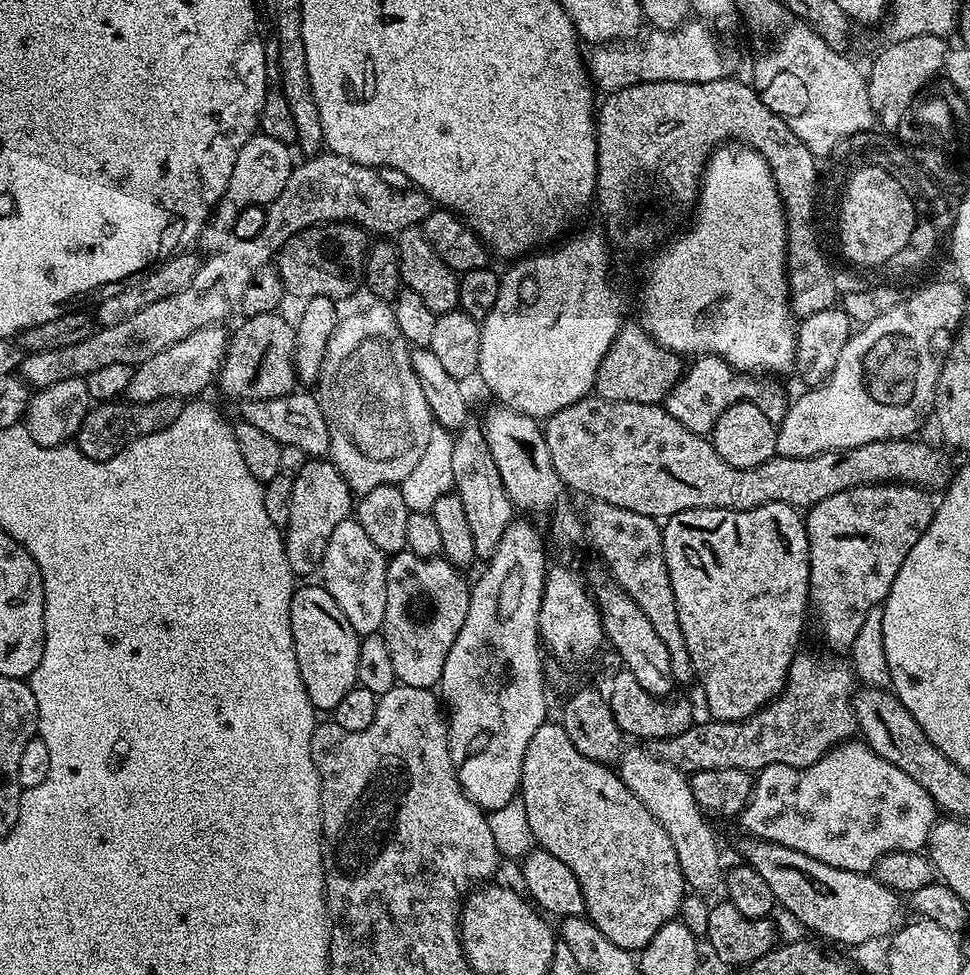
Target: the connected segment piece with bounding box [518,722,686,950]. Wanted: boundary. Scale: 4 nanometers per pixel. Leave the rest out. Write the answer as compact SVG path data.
M546 722L534 730L534 738L530 738L522 762L518 796L526 806L533 841L543 851L554 854L558 862L574 870L574 878L578 878L578 886L582 886L588 919L606 934L606 938L610 938L610 942L614 942L614 946L629 950L645 948L662 926L679 917L680 904L686 895L678 854L674 854L674 842L670 842L654 814L634 798L609 765L590 762L590 758L578 754L563 723L552 723Z

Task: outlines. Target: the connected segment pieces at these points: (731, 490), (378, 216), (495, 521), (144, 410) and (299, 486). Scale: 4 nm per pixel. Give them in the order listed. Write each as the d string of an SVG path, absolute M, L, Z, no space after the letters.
M589 394L583 400L574 402L562 410L558 410L554 415L547 417L543 425L546 446L550 450L550 458L554 462L554 470L560 475L562 481L569 489L581 492L584 496L593 496L593 501L601 504L613 504L622 506L622 510L634 510L634 514L646 514L653 518L667 518L685 512L686 510L706 510L707 508L729 508L735 512L745 512L751 508L757 508L763 504L788 504L797 510L807 510L822 502L822 498L830 498L830 494L842 494L842 490L850 490L858 486L867 484L910 484L925 490L943 490L947 488L948 481L954 475L953 465L948 465L948 460L936 448L931 448L928 444L923 444L920 438L905 438L903 440L879 440L878 442L866 442L862 446L853 448L843 448L842 450L830 450L820 452L817 456L807 456L806 458L790 458L789 456L773 456L771 460L762 462L753 468L735 468L730 466L714 450L711 439L694 434L686 430L684 426L665 410L660 404L643 404L642 402L614 402L604 400L595 394Z
M324 150L301 161L293 167L282 194L267 205L262 234L249 240L233 239L219 252L211 253L208 260L201 263L198 274L194 274L189 288L146 306L146 310L138 310L138 314L126 318L126 322L97 327L90 338L74 342L74 346L62 346L62 350L27 353L18 369L24 383L37 390L66 378L89 376L94 370L115 366L117 362L135 366L146 362L146 358L154 358L154 354L162 354L162 350L174 346L174 342L190 338L194 330L219 325L232 311L235 313L239 309L242 294L246 294L246 286L250 286L250 278L254 278L258 270L269 267L279 256L280 248L302 230L347 222L358 225L369 234L377 232L377 237L392 238L402 230L423 225L434 210L431 198L424 192L403 192L386 186L377 169L355 164L333 152Z
M465 423L454 436L454 493L461 499L463 509L466 510L466 519L470 525L471 537L474 538L477 557L490 558L498 542L502 542L502 534L506 534L508 525L514 519L514 509L506 494L506 486L502 486L502 474L498 474L498 466L494 464L494 458L490 454L484 429L479 423L472 423Z
M179 396L158 398L158 402L100 402L88 409L82 418L81 426L74 437L75 447L91 460L109 460L126 446L138 442L138 438L146 438L146 434L158 434L158 430L166 430L182 414L185 401Z
M305 459L302 470L298 470L298 478L292 480L290 518L288 527L282 532L286 562L290 562L293 574L297 577L308 576L319 569L326 554L326 542L330 542L330 534L334 534L338 522L349 519L353 508L354 493L331 459Z

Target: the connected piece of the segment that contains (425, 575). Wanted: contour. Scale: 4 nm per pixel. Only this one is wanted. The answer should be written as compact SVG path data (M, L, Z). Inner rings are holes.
M407 550L397 552L388 560L386 570L386 618L382 635L390 650L390 659L394 662L394 674L397 681L415 688L435 689L442 678L442 666L446 666L446 654L450 654L450 646L454 646L454 638L462 630L462 622L466 622L466 614L470 610L469 581L464 581L465 573L452 565L445 558L415 556Z

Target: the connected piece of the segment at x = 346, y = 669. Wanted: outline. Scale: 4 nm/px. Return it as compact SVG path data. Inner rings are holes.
M319 583L297 587L290 602L290 630L294 642L294 654L298 658L298 670L306 686L306 694L313 708L328 714L350 689L357 687L358 650L361 636L350 626L346 614L330 598Z

